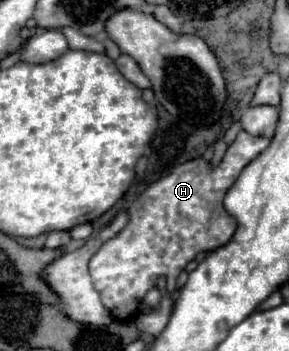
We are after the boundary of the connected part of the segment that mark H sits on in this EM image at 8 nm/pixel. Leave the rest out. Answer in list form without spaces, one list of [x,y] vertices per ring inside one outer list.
[[[238,131],[218,167],[210,167],[202,157],[190,159],[150,183],[144,193],[130,203],[126,227],[108,239],[88,265],[92,283],[102,297],[102,305],[114,319],[128,321],[130,317],[136,317],[144,295],[156,287],[160,277],[164,277],[168,289],[174,291],[178,275],[198,253],[222,247],[232,239],[236,219],[224,209],[224,195],[242,169],[256,159],[268,143],[266,137]]]

